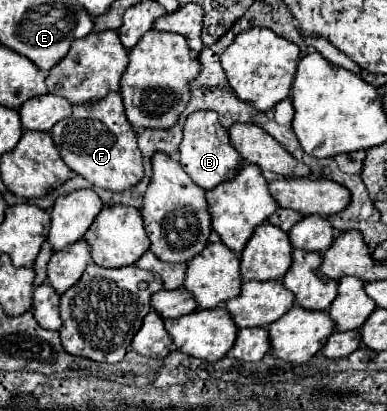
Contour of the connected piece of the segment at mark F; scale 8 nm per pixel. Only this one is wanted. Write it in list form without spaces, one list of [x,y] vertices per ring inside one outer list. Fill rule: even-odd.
[[[109,91],[107,97],[97,103],[73,105],[71,117],[59,121],[51,133],[67,167],[83,175],[91,185],[109,191],[125,191],[143,179],[141,151],[137,147],[135,131],[125,117],[119,91]]]

